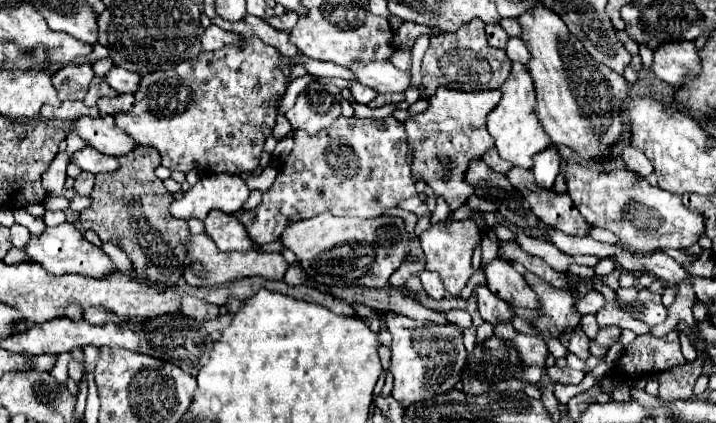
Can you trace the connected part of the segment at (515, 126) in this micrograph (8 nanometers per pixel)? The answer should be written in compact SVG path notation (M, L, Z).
M519 62L513 64L509 78L501 86L501 92L503 92L503 98L501 98L499 106L487 116L487 130L495 138L495 146L503 160L509 160L521 168L531 168L533 166L531 158L537 152L545 150L551 144L551 140L549 140L549 134L545 134L545 130L535 114L535 104L537 104L535 86L523 64L519 64Z

